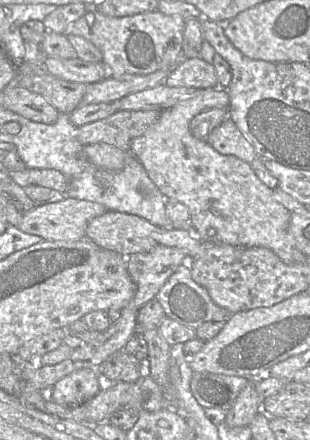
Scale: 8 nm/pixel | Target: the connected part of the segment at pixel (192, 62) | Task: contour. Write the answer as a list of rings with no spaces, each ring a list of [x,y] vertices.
[[[202,58],[180,59],[166,79],[169,87],[214,89],[219,87],[215,68]]]

